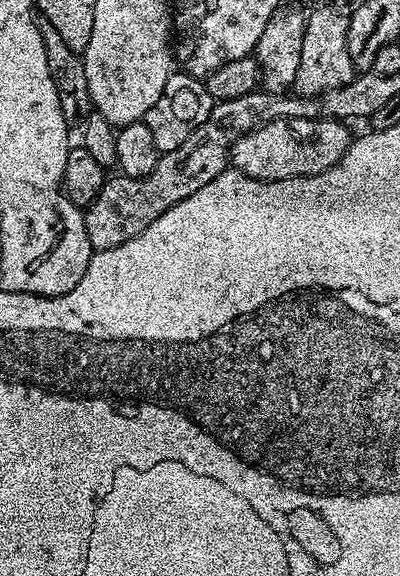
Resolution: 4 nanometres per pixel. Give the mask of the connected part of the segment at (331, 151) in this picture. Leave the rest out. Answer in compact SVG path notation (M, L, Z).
M291 117L288 121L265 121L243 133L232 143L230 165L235 172L244 173L256 181L281 181L291 177L324 174L330 167L339 166L350 144L347 124L336 119L313 120L311 117Z

